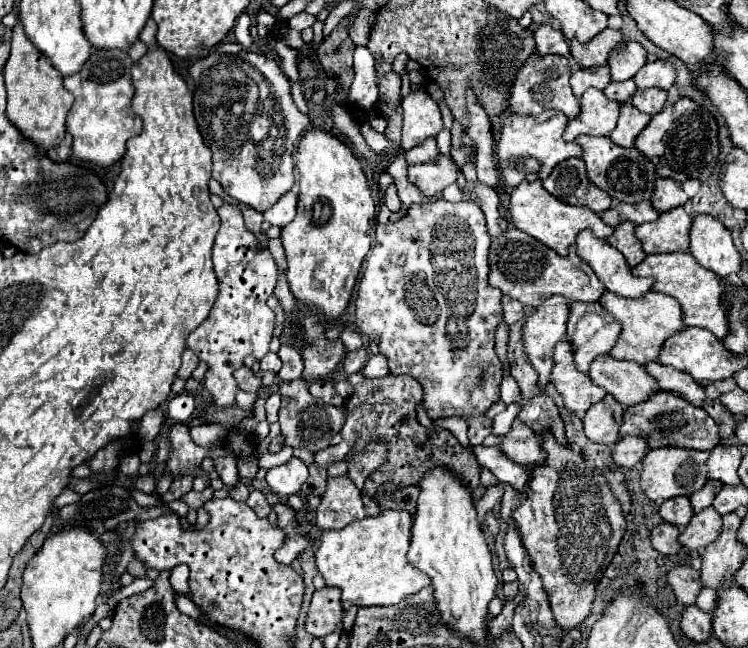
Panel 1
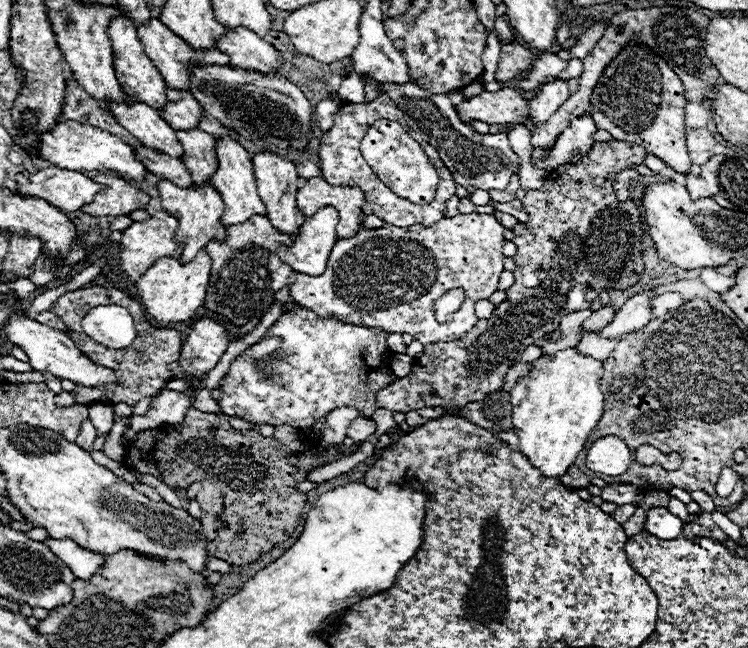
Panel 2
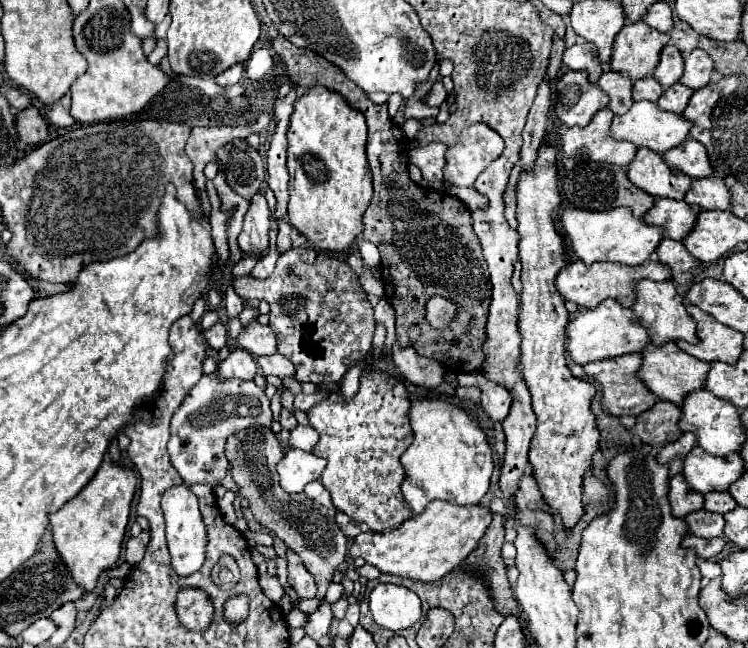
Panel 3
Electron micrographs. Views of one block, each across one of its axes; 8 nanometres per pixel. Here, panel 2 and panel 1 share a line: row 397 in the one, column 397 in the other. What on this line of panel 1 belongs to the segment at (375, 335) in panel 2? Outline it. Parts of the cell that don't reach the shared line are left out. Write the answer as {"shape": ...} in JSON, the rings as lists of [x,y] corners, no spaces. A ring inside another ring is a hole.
{"shape":[[[438,196],[434,202],[424,204],[412,204],[408,212],[394,224],[378,224],[374,242],[366,260],[366,270],[362,274],[362,280],[358,284],[358,298],[356,298],[356,330],[362,334],[366,342],[376,342],[378,352],[388,358],[388,366],[392,374],[412,376],[424,392],[424,408],[432,420],[450,418],[450,416],[468,416],[469,443],[474,446],[481,445],[484,439],[491,434],[492,420],[485,417],[486,410],[500,400],[500,382],[502,382],[502,364],[494,352],[494,332],[496,326],[502,322],[502,290],[492,288],[488,284],[488,246],[490,246],[490,234],[486,230],[484,212],[476,202],[462,200],[458,204],[448,202],[446,198]]]}

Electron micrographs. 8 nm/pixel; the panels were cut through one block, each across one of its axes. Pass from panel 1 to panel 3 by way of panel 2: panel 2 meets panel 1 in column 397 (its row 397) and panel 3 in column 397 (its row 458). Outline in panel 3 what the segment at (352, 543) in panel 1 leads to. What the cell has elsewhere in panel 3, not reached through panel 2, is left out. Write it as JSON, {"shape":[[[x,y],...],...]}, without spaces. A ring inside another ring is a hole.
{"shape":[[[434,500],[426,506],[426,510],[402,526],[378,534],[378,532],[362,532],[350,544],[352,558],[364,558],[368,564],[376,566],[380,572],[420,580],[434,582],[444,574],[452,572],[460,566],[472,550],[478,548],[480,538],[492,522],[492,512],[480,504],[474,506],[458,506],[444,500]]]}

